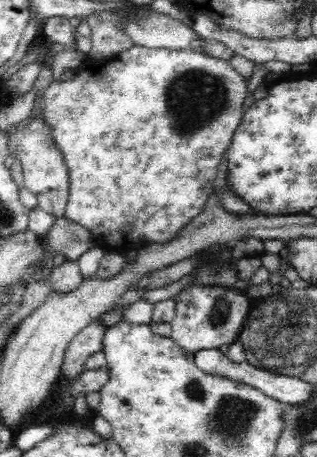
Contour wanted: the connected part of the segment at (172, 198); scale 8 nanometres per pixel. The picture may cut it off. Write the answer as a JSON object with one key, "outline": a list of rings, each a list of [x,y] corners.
{"outline":[[[134,44],[130,49],[110,58],[100,60],[87,58],[78,67],[78,71],[81,75],[80,79],[73,78],[68,81],[54,79],[42,95],[45,122],[49,123],[49,128],[53,131],[53,144],[61,150],[62,157],[65,158],[66,169],[69,170],[69,197],[65,212],[58,218],[78,222],[94,235],[102,250],[124,256],[129,251],[138,251],[144,246],[161,244],[174,239],[183,226],[203,212],[208,197],[213,194],[218,165],[220,165],[244,115],[242,109],[248,96],[246,77],[242,77],[239,72],[236,72],[228,60],[208,57],[200,50],[144,47],[138,44]]]}

